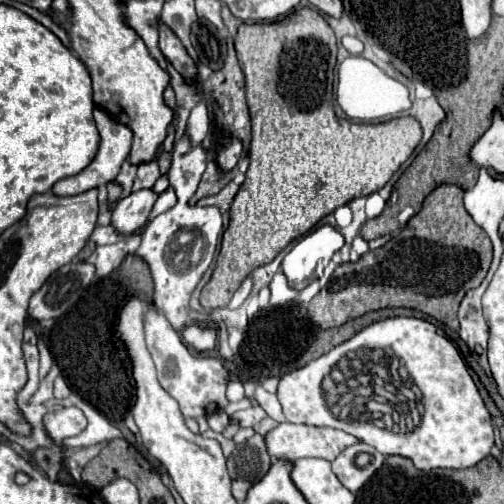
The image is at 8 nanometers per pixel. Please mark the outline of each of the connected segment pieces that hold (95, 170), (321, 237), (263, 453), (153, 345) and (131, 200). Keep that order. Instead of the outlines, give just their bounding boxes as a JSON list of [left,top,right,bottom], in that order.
[[51,108,133,196],[283,224,345,288],[227,434,271,502],[145,302,229,418],[111,188,159,234]]

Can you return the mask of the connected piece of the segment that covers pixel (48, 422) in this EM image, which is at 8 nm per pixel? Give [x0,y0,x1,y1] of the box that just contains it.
[43,406,85,444]

